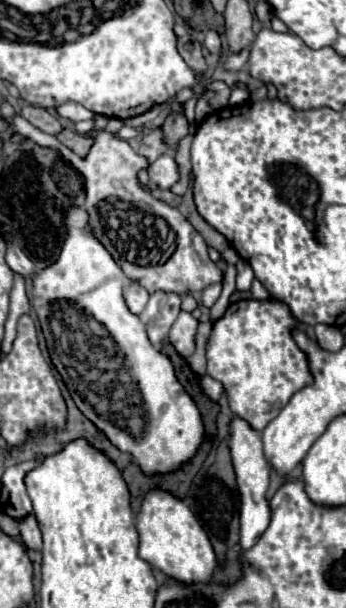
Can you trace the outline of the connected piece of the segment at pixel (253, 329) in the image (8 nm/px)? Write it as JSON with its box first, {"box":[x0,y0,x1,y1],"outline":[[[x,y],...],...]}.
{"box":[207,301,311,431],"outline":[[[239,301],[213,325],[207,343],[207,373],[225,385],[231,411],[263,431],[287,405],[295,391],[311,383],[307,355],[295,345],[291,329],[297,327],[283,301]]]}

